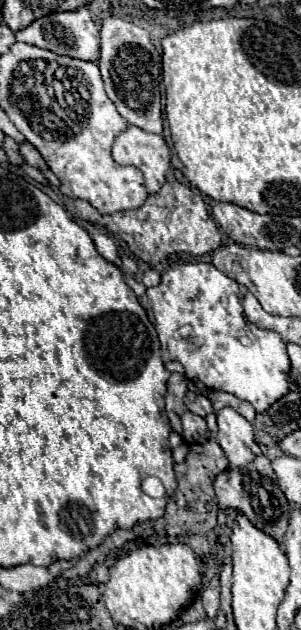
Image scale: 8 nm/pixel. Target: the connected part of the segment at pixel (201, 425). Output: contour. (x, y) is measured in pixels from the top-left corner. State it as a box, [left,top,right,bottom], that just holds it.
[182,410,210,442]

